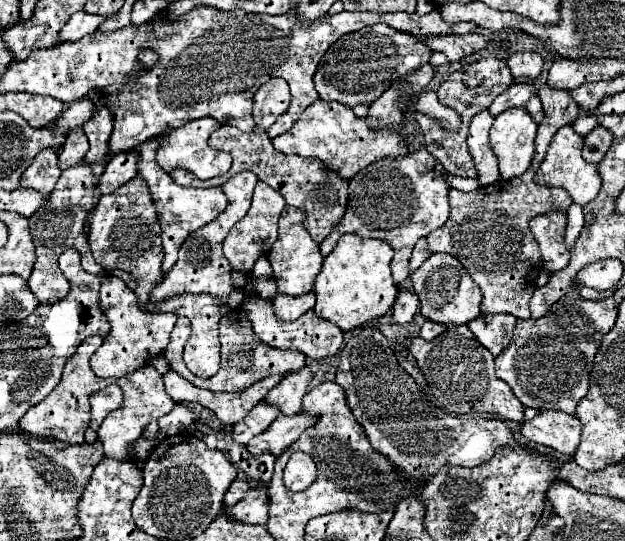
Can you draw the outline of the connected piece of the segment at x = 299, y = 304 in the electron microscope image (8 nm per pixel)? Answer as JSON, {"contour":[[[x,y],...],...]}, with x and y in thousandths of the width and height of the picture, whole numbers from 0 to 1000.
{"contour":[[[501,540],[482,543],[482,547],[456,547],[456,543],[446,543],[446,547],[440,547],[437,562],[440,562],[443,588],[472,591],[482,580],[488,580],[494,569],[501,569],[504,547],[501,547]]]}

